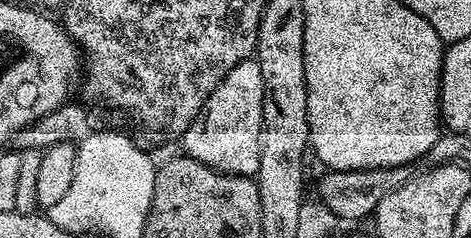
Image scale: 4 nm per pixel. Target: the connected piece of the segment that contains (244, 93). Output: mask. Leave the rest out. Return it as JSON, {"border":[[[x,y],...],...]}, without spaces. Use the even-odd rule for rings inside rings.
{"border":[[[254,57],[238,62],[203,102],[193,124],[183,131],[182,153],[220,174],[255,176],[261,164],[262,72]]]}

